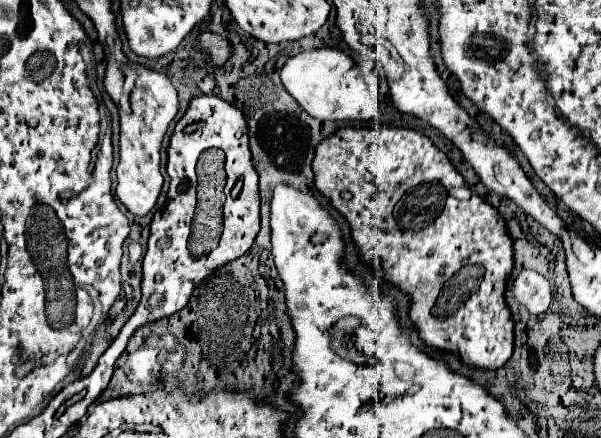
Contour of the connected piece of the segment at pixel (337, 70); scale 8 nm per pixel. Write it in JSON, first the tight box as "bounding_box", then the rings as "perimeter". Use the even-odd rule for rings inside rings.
{"bounding_box":[281,48,379,122],"perimeter":[[[313,48],[291,56],[281,68],[281,80],[287,92],[313,116],[319,120],[361,120],[367,122],[379,116],[379,106],[375,104],[365,80],[361,78],[359,66],[337,48]]]}

